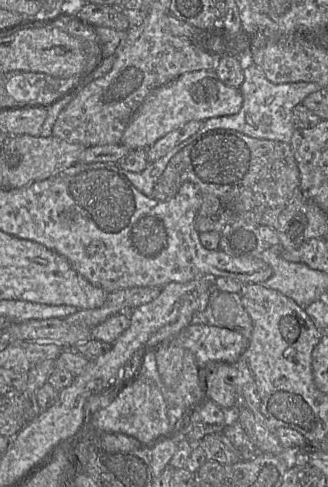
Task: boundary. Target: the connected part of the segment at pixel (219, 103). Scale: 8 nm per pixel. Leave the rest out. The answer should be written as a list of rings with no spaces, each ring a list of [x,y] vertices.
[[[213,70],[187,72],[151,91],[131,117],[120,143],[131,150],[148,149],[157,140],[189,121],[235,115],[243,96],[239,88],[224,85]]]

